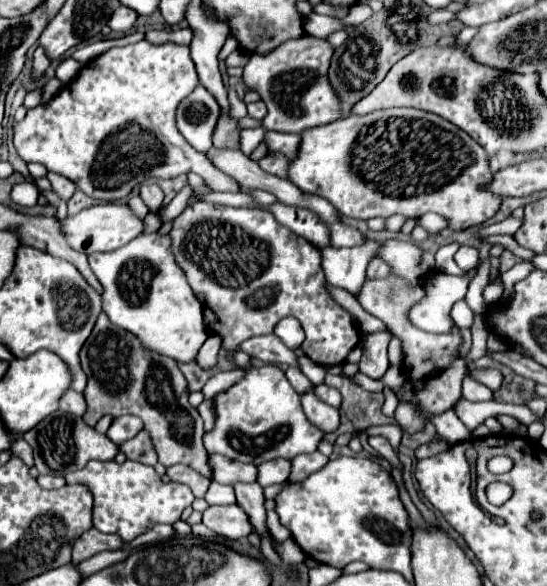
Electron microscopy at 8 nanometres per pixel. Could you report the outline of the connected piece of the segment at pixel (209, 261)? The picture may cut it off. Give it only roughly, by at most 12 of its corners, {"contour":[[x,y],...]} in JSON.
{"contour":[[189,205],[169,235],[227,353],[305,331],[345,363],[357,325],[321,253],[269,211]]}

